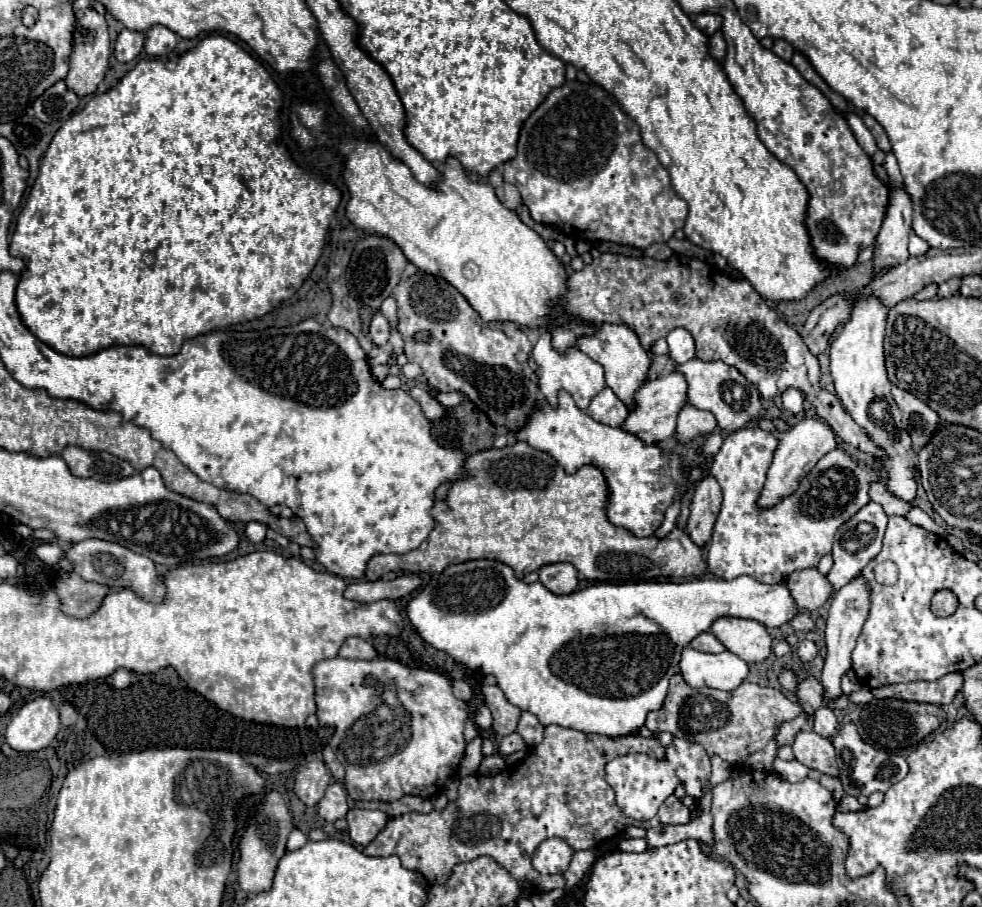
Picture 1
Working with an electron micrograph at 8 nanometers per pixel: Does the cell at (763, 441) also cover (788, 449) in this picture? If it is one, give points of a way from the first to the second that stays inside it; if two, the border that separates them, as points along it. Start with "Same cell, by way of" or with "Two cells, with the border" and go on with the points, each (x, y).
Two cells, with the border (754, 425), (763, 429), (763, 431), (774, 432), (779, 441), (775, 458), (773, 458), (772, 464), (768, 469), (765, 487), (760, 498)

